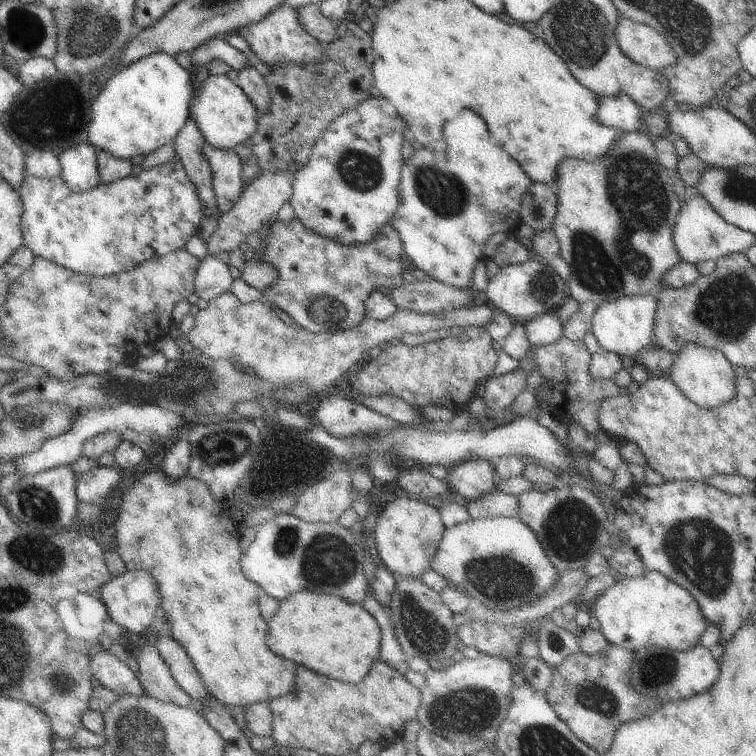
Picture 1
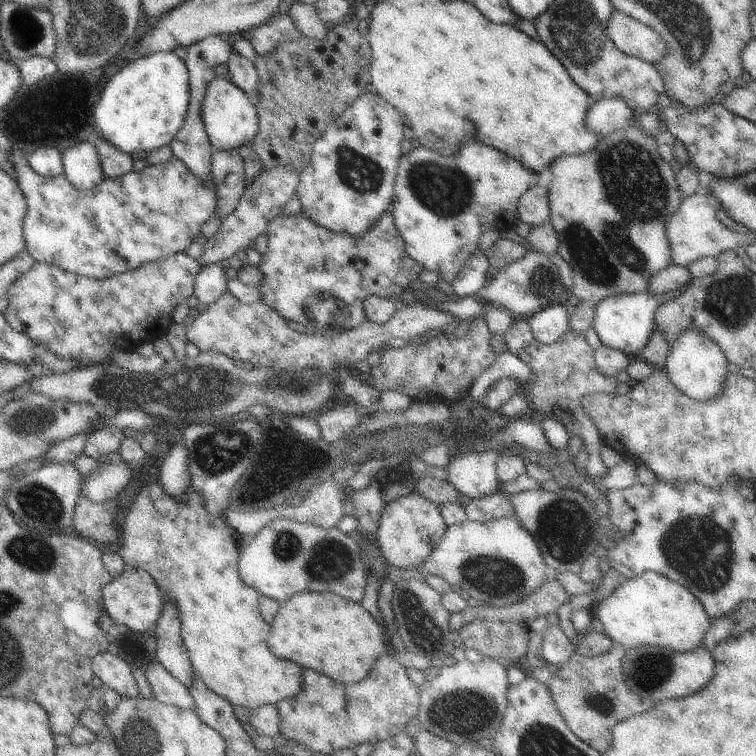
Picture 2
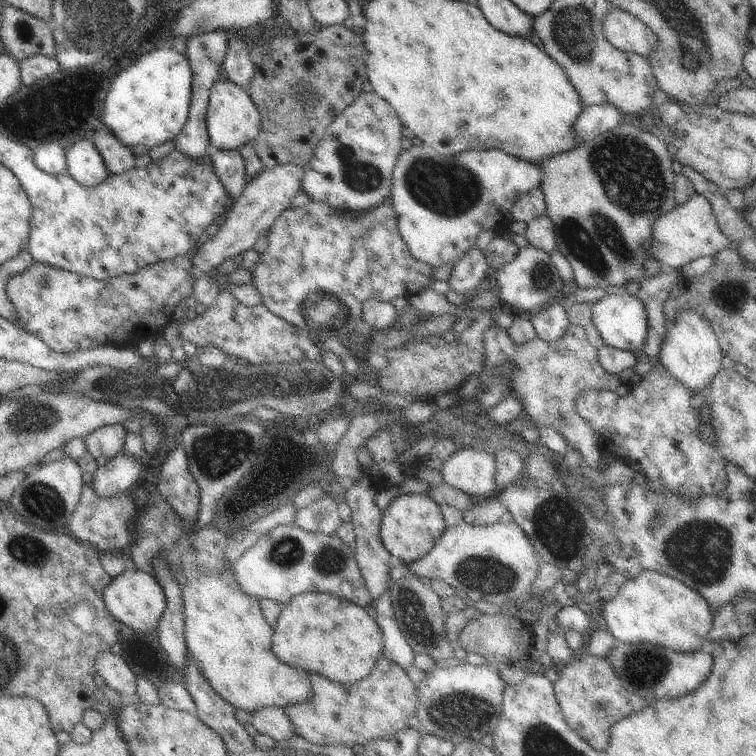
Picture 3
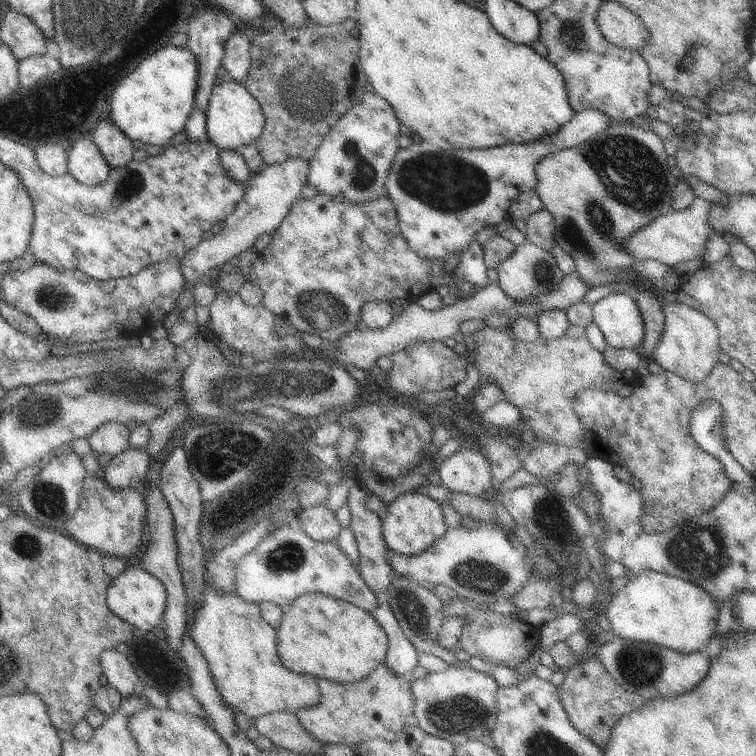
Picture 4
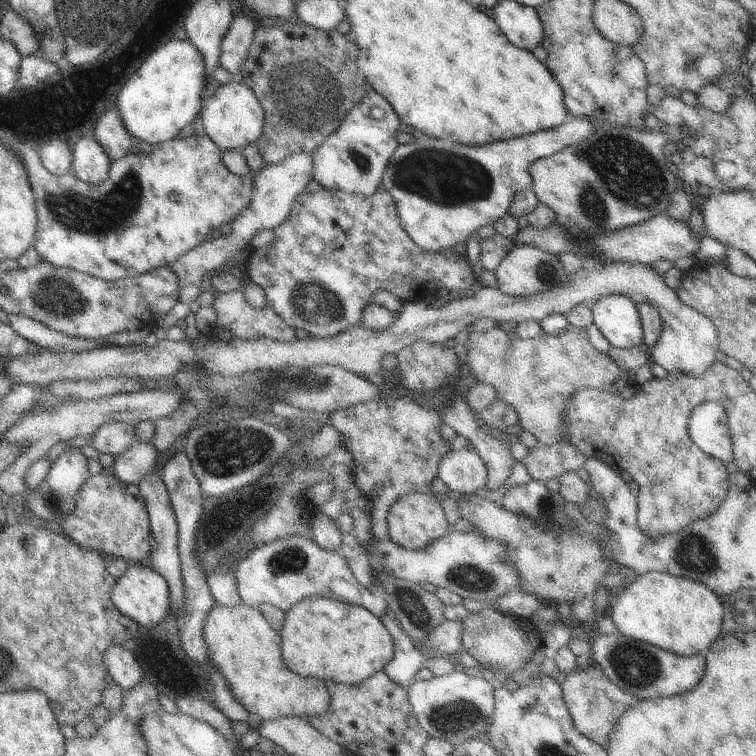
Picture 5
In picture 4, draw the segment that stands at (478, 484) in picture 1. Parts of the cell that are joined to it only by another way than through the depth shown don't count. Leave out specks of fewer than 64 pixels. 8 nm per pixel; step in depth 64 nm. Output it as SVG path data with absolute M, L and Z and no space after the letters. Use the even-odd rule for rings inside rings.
M467 445L446 457L436 470L441 484L451 492L478 496L493 489L489 460L485 454Z

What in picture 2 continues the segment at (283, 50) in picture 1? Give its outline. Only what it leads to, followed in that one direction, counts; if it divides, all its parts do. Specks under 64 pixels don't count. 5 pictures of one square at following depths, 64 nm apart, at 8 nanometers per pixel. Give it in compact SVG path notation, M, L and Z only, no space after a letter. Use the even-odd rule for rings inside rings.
M283 10L271 19L270 24L264 23L250 31L249 41L258 55L269 53L280 43L289 43L302 36L291 17Z

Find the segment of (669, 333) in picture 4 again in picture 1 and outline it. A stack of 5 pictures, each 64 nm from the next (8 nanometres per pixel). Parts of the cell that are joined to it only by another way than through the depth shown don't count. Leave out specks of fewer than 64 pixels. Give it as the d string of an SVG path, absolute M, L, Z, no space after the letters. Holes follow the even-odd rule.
M688 343L680 348L675 357L673 356L668 375L688 400L707 409L725 405L735 399L735 380L738 377L734 371L735 367L720 350Z

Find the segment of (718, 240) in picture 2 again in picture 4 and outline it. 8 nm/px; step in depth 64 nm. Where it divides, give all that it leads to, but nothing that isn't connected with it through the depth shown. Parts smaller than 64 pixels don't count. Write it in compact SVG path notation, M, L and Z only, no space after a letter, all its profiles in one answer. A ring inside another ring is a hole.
M696 197L690 208L660 215L650 224L629 234L627 244L624 243L620 247L635 257L639 265L645 260L659 260L667 266L675 267L677 264L700 257L706 246L706 239L714 233L708 222L710 207L710 201Z

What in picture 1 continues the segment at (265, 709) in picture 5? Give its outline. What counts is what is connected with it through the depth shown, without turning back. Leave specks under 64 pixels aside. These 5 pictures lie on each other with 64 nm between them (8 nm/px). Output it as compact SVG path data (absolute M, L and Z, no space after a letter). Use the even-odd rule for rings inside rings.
M143 470L137 472L137 480L131 488L129 488L123 498L122 508L120 508L118 519L115 523L117 533L116 547L120 558L123 558L125 570L134 569L147 570L156 581L159 591L162 594L161 615L172 625L172 634L185 648L185 651L191 656L194 666L201 676L202 682L209 691L210 695L214 695L219 701L222 701L227 707L231 704L234 706L252 706L258 703L267 702L275 698L287 695L294 690L296 684L296 668L298 664L292 664L292 659L287 659L272 652L266 644L269 623L267 623L259 611L259 594L262 592L260 586L247 578L244 578L242 570L240 570L240 560L242 560L243 549L239 546L238 536L236 536L236 523L230 518L227 507L224 503L214 502L213 495L210 494L207 483L203 483L198 479L193 479L188 474L182 477L177 483L169 479L163 471L154 472Z

